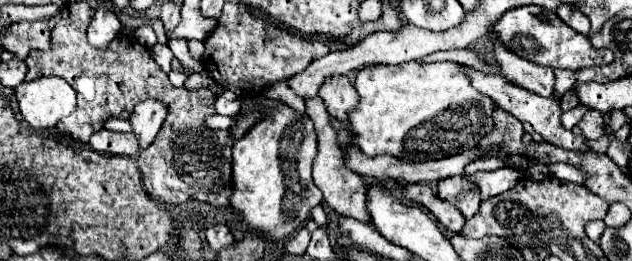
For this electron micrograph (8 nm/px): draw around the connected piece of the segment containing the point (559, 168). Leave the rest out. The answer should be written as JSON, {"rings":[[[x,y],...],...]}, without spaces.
{"rings":[[[552,164],[548,168],[550,168],[550,174],[556,176],[558,180],[572,182],[572,184],[584,184],[584,172],[580,172],[572,164]]]}

